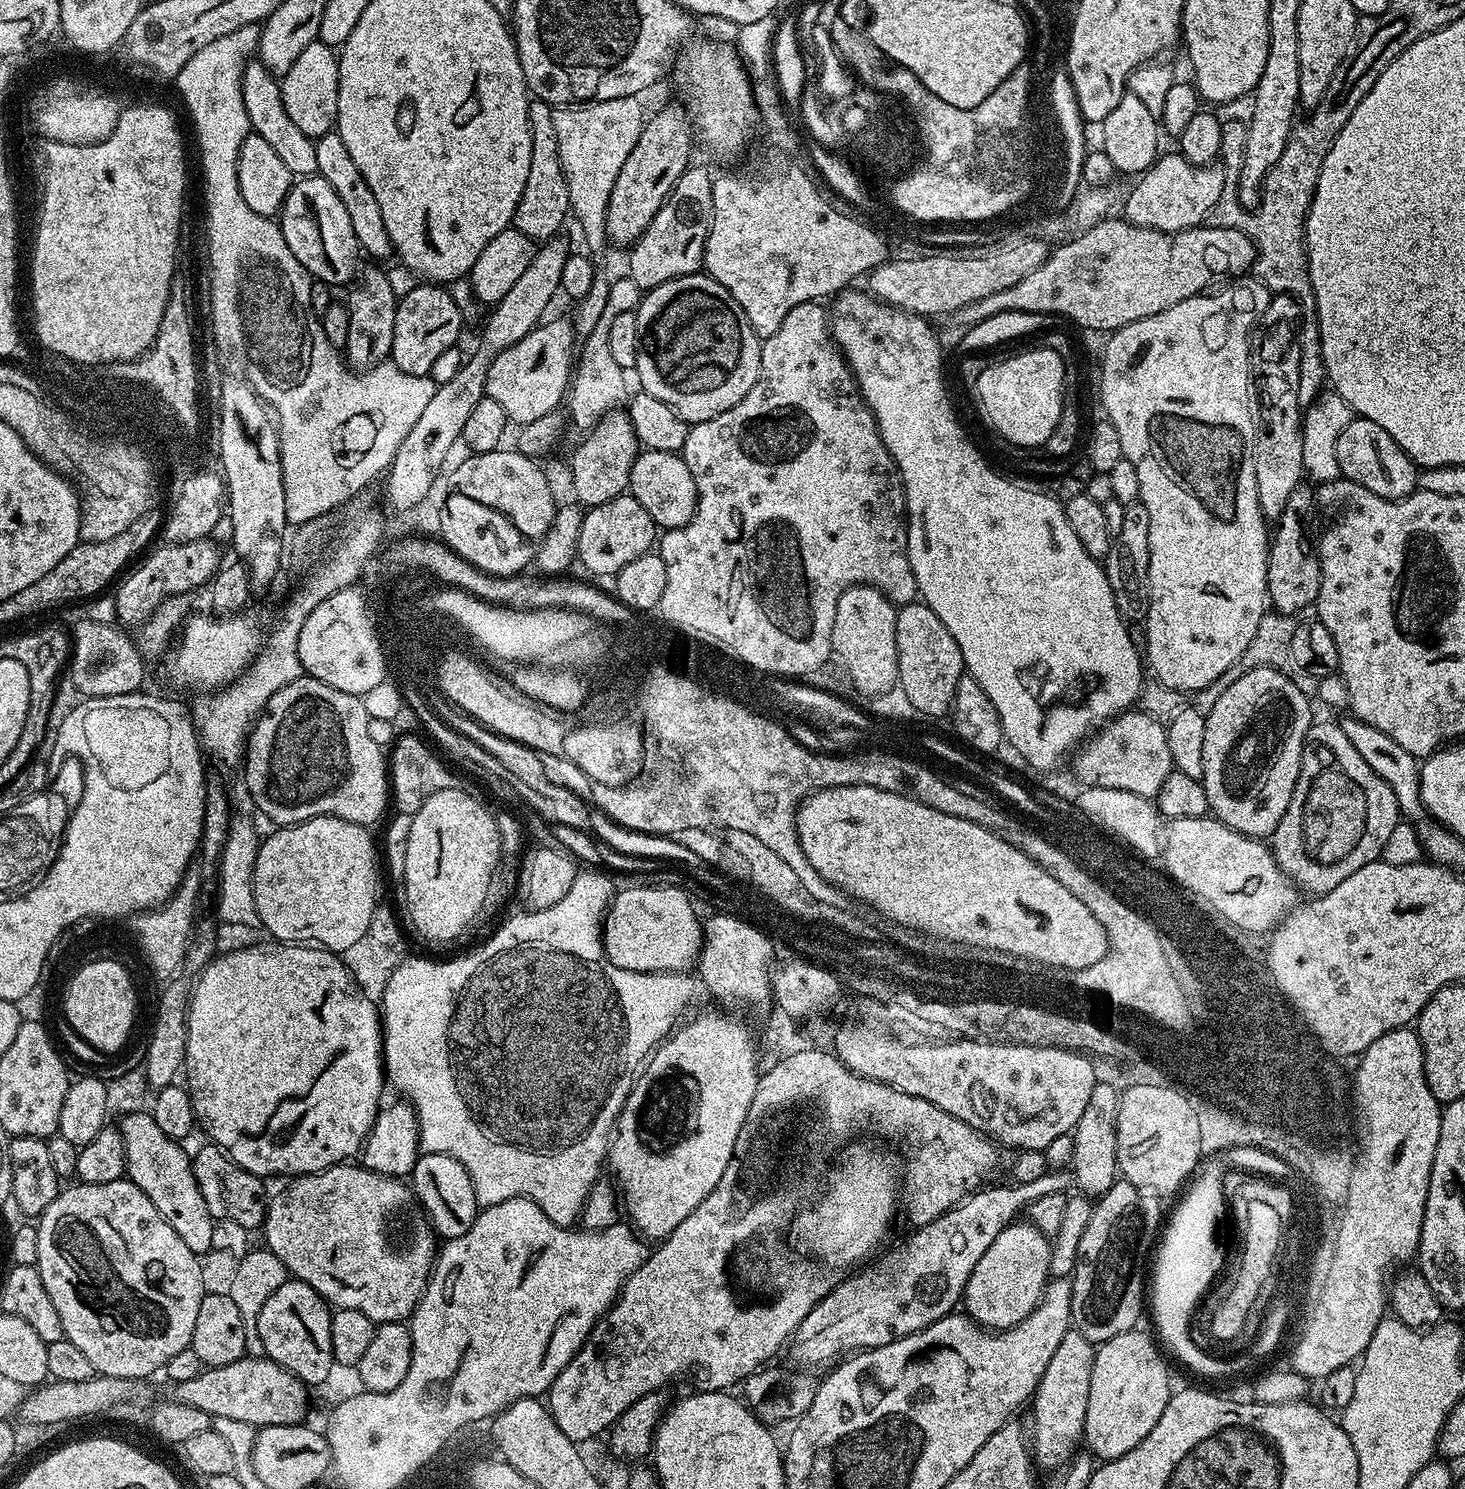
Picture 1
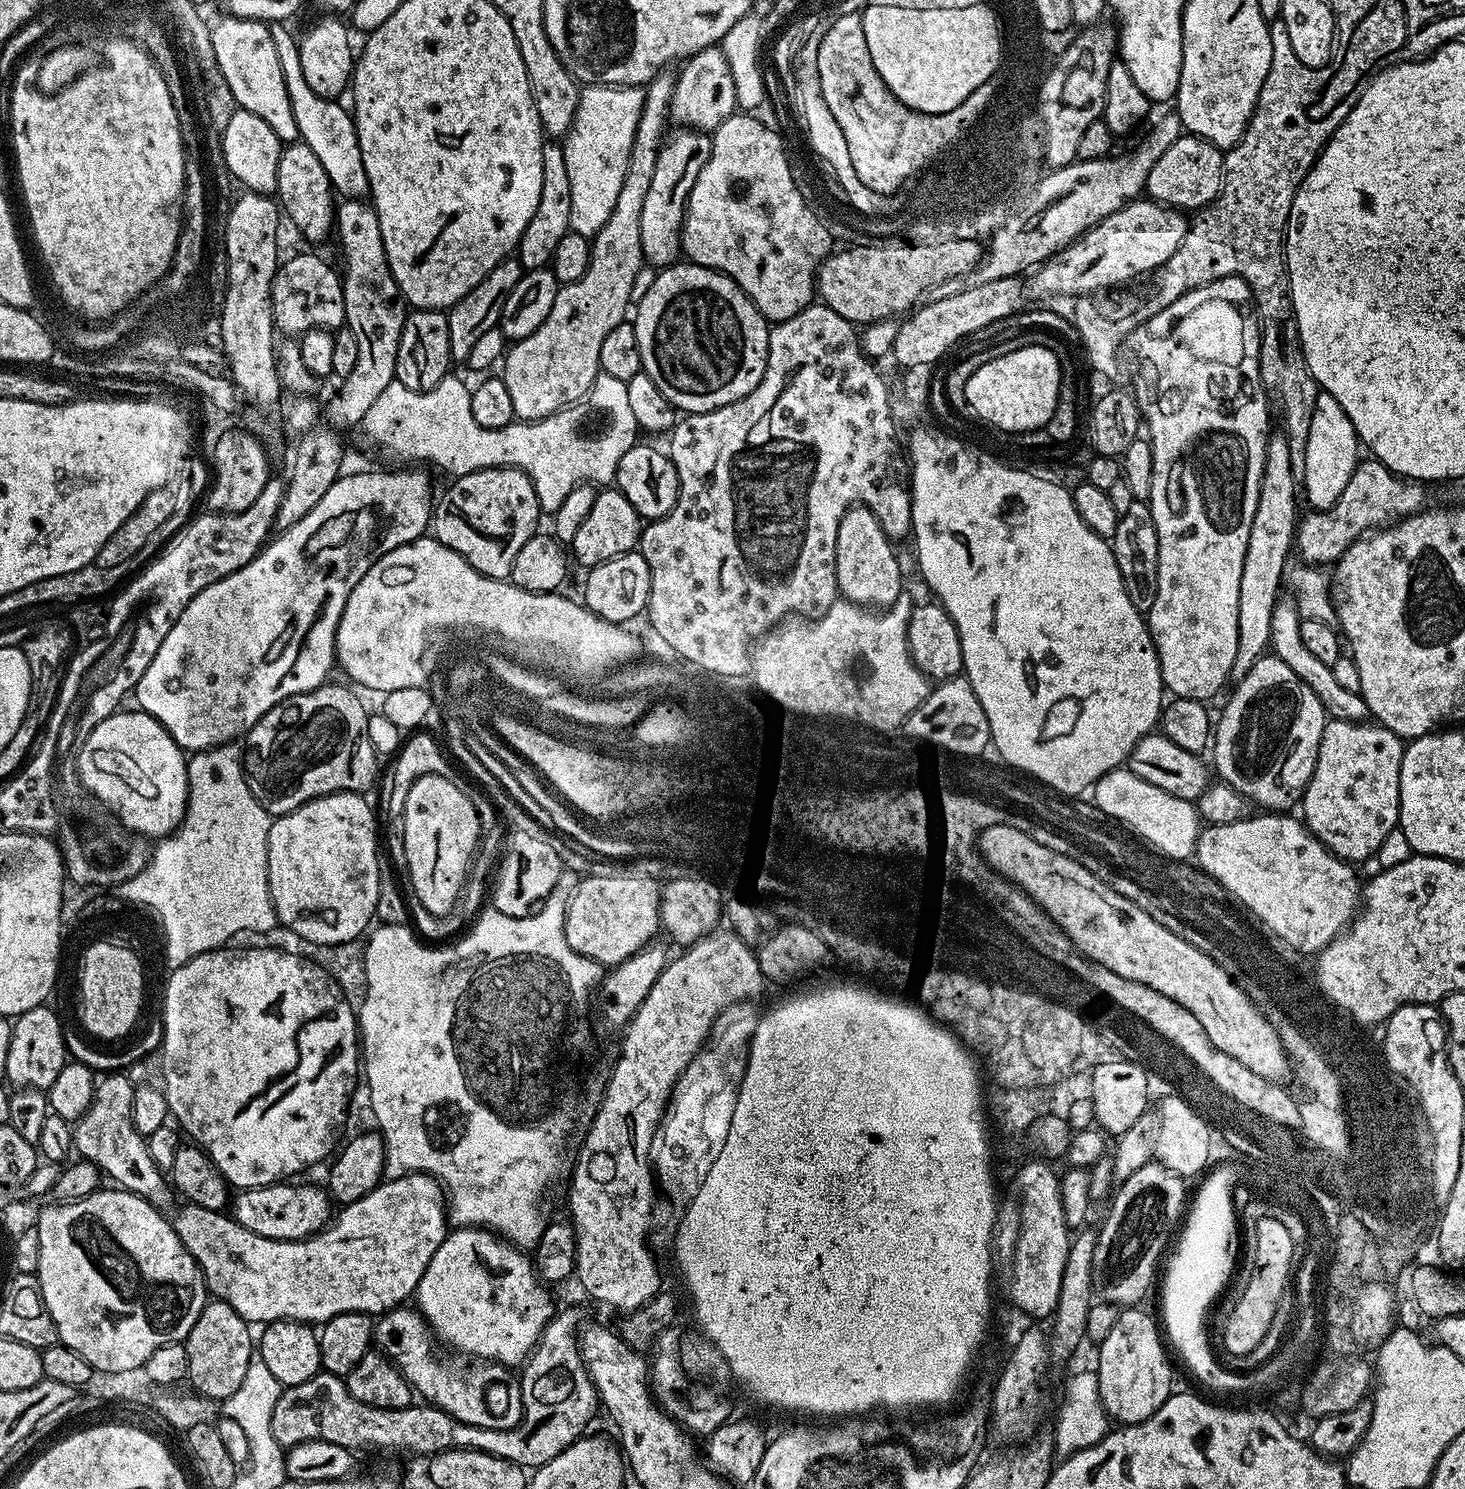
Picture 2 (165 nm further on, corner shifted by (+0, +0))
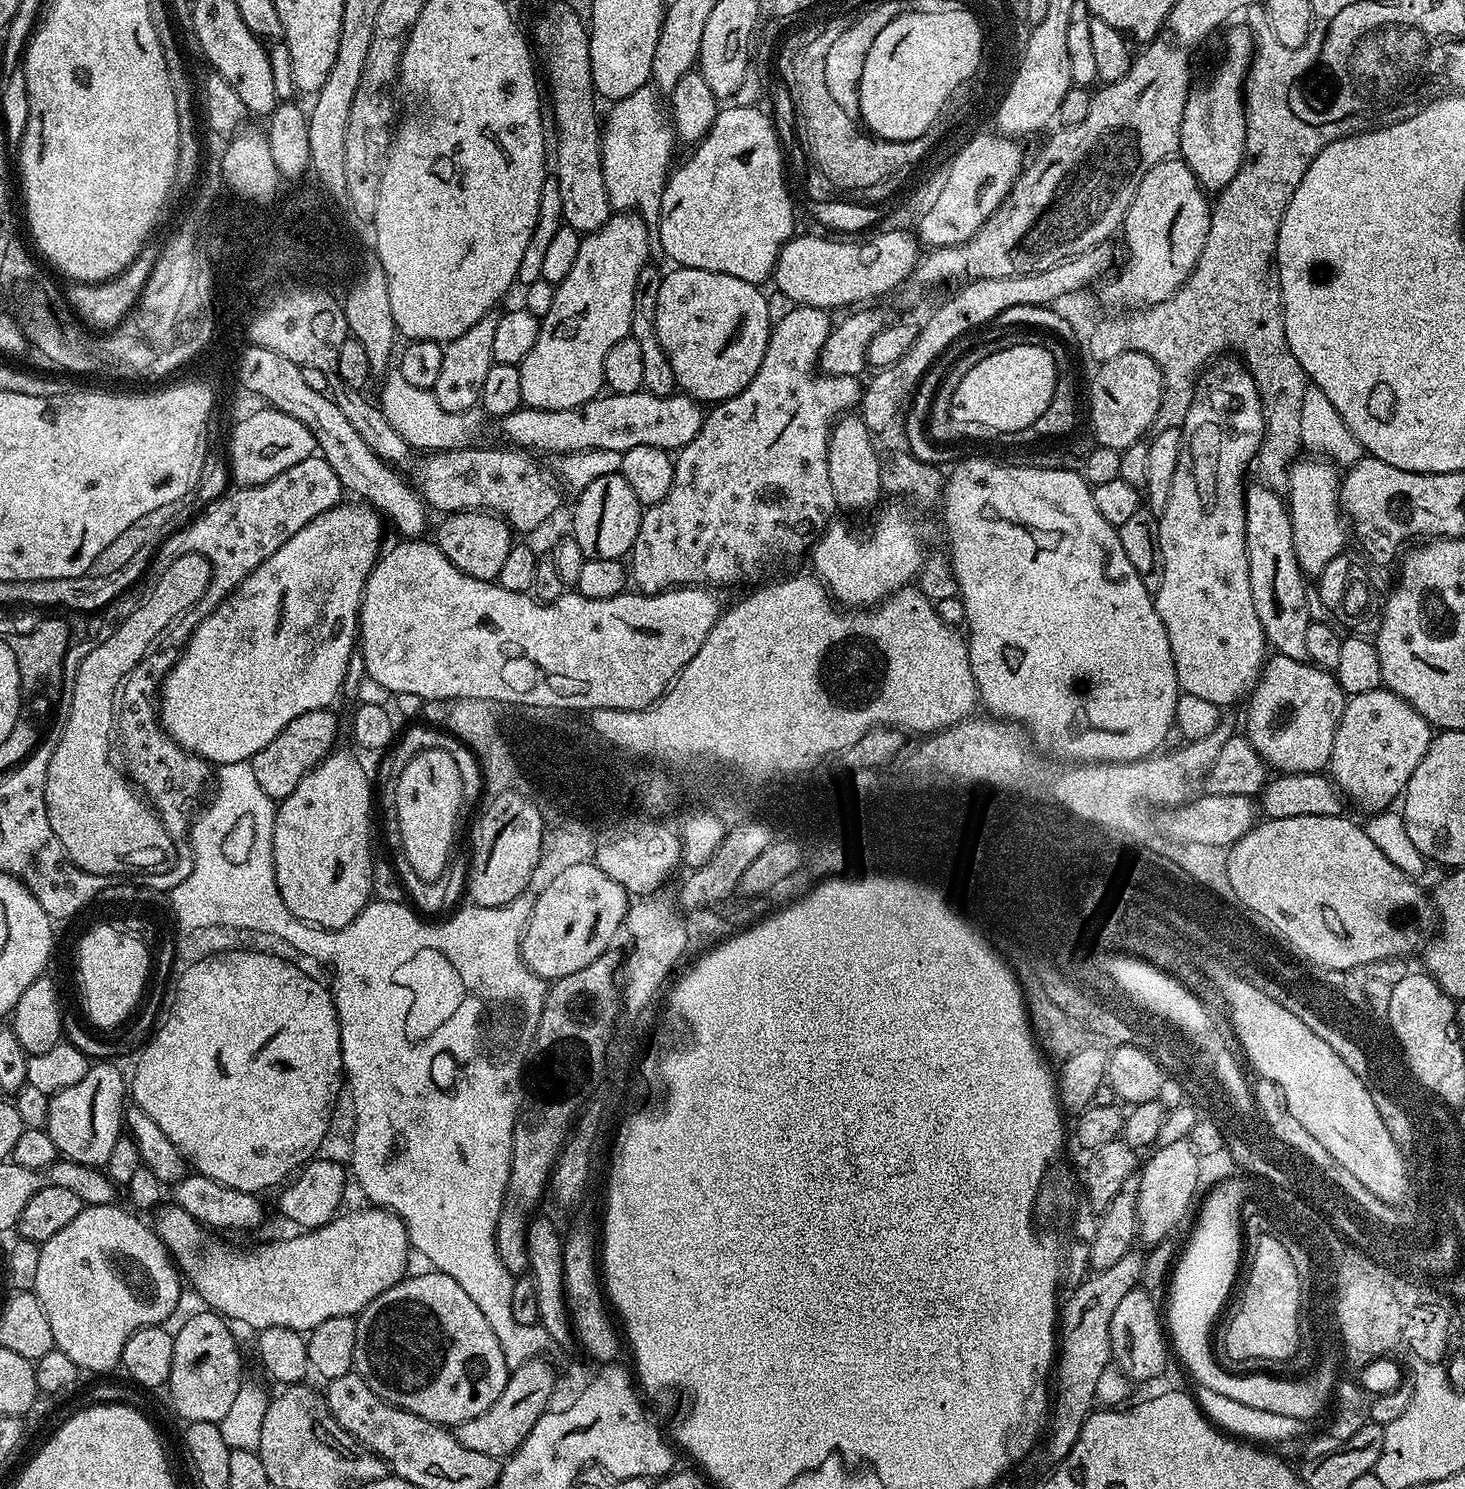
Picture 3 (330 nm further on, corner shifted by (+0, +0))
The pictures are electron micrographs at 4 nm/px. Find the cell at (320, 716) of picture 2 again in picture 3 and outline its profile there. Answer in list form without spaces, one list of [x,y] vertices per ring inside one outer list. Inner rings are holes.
[[[319,708],[294,718],[294,722],[290,722],[290,726],[283,728],[278,738],[274,738],[274,742],[252,756],[250,763],[254,778],[258,778],[258,786],[262,786],[274,802],[285,800],[308,772],[314,771],[327,756],[332,755],[339,736],[340,724],[328,708]]]

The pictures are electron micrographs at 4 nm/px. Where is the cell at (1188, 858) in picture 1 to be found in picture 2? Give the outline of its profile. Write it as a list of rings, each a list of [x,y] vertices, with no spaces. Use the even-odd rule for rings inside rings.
[[[1253,814],[1242,822],[1201,827],[1194,860],[1205,874],[1224,880],[1235,896],[1247,898],[1280,936],[1288,936],[1292,944],[1304,944],[1306,950],[1320,948],[1340,935],[1352,923],[1362,900],[1362,880],[1356,877],[1355,867],[1340,860],[1292,814]]]

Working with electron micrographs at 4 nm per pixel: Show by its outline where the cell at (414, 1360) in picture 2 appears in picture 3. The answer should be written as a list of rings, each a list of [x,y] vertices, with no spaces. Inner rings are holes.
[[[427,1270],[417,1276],[405,1275],[390,1290],[378,1294],[355,1317],[357,1337],[354,1343],[354,1370],[386,1402],[418,1414],[441,1426],[455,1426],[470,1418],[478,1418],[502,1394],[510,1369],[503,1357],[494,1330],[487,1318],[489,1313],[479,1308],[466,1294],[463,1283],[439,1270]]]

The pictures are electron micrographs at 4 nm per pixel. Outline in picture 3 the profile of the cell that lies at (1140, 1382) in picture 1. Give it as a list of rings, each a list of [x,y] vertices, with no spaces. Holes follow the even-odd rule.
[[[1133,1288],[1122,1302],[1118,1302],[1118,1310],[1114,1310],[1114,1318],[1110,1321],[1110,1338],[1112,1339],[1112,1358],[1120,1368],[1121,1374],[1132,1382],[1152,1380],[1164,1372],[1168,1364],[1170,1348],[1166,1343],[1166,1328],[1162,1323],[1162,1312],[1156,1309],[1153,1297],[1143,1288]]]

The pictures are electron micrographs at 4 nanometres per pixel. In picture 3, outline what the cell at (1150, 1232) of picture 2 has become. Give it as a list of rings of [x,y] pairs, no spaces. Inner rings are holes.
[[[1191,1139],[1169,1140],[1161,1143],[1156,1150],[1157,1152],[1145,1164],[1143,1161],[1142,1167],[1138,1172],[1140,1185],[1135,1185],[1134,1188],[1136,1194],[1136,1234],[1139,1243],[1142,1242],[1146,1244],[1145,1246],[1153,1246],[1159,1243],[1160,1240],[1171,1237],[1176,1232],[1174,1230],[1179,1226],[1180,1219],[1187,1214],[1188,1207],[1192,1204],[1192,1195],[1197,1195],[1198,1192],[1199,1156]]]

